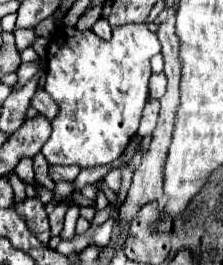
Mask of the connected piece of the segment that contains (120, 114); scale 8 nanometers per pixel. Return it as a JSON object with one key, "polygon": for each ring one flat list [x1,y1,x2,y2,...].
{"polygon":[[131,24,113,30,111,40,101,40,91,30,77,30,61,26,55,30,49,42,48,73,44,90,59,106,53,118,53,134,43,146,43,156,49,164,77,164,79,168,93,168,117,160,125,150,127,142,137,134,141,110,149,100,149,60,161,52,161,44,155,32,149,32,145,24]]}

